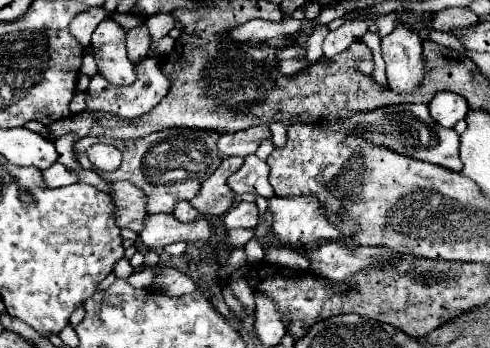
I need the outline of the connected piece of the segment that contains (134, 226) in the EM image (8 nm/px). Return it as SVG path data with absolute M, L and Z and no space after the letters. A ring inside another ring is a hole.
M130 181L112 183L110 187L112 187L110 195L118 207L118 213L116 213L118 225L140 233L144 229L144 219L148 217L146 193L140 187L132 185Z

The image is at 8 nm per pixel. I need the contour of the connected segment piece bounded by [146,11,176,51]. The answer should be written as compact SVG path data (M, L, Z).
M168 11L168 13L154 13L154 15L150 15L146 19L146 25L148 25L150 33L152 33L152 51L154 51L156 43L164 35L168 35L168 31L174 27L174 23L176 23L176 17L174 17L172 11Z

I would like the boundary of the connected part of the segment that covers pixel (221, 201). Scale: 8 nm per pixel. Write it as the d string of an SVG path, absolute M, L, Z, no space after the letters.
M228 157L220 167L202 183L200 193L190 201L202 215L224 215L236 201L236 193L228 187L228 177L242 167L242 157Z

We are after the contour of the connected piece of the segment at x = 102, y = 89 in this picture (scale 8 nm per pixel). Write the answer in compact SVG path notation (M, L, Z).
M146 57L136 65L136 83L130 87L114 87L108 81L104 81L104 77L96 75L90 81L90 87L86 91L88 95L86 103L88 103L88 109L104 109L122 117L140 117L150 109L154 109L168 93L168 89L170 89L170 79L162 73L162 61L156 57Z

